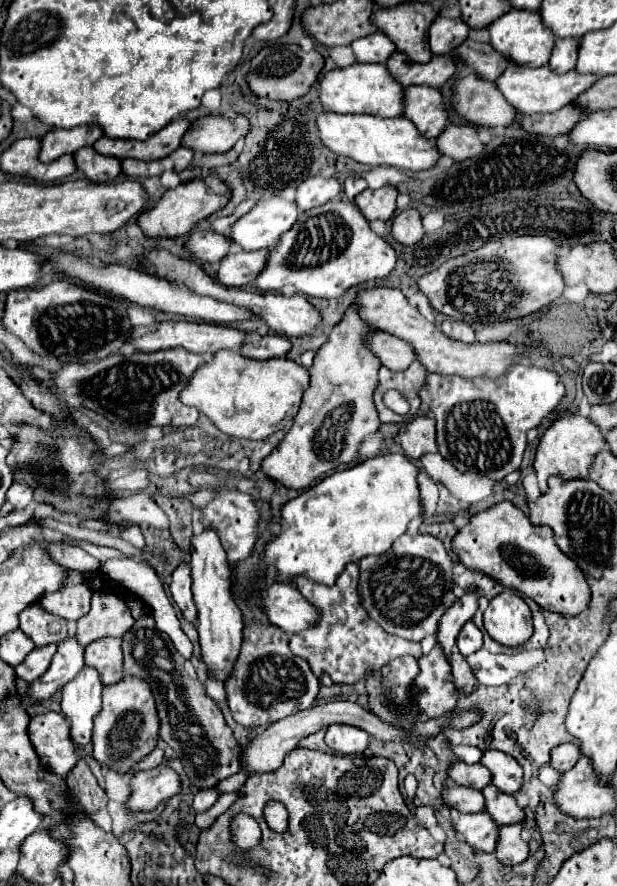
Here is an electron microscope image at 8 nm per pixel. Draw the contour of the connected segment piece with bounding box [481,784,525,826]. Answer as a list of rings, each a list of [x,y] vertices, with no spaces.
[[[487,786],[481,790],[485,798],[485,810],[491,814],[495,824],[505,826],[505,824],[515,824],[525,818],[523,810],[515,804],[515,798],[511,794],[499,792],[495,786]]]

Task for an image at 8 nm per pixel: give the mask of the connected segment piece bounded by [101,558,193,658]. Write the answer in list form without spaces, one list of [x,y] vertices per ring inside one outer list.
[[[133,558],[107,560],[107,562],[101,564],[101,570],[103,570],[105,574],[109,574],[109,578],[117,580],[123,588],[127,588],[127,590],[131,590],[133,594],[137,594],[139,598],[143,598],[143,600],[151,606],[151,610],[153,610],[153,616],[155,616],[157,628],[159,628],[161,632],[165,632],[165,634],[173,640],[175,648],[177,648],[185,658],[191,658],[193,644],[189,642],[189,638],[187,638],[185,632],[181,630],[181,624],[179,624],[179,618],[177,618],[177,612],[175,612],[173,604],[169,602],[169,598],[167,598],[167,594],[165,594],[165,588],[163,588],[161,578],[157,576],[157,572],[155,572],[147,562],[137,562],[137,560],[133,560]]]

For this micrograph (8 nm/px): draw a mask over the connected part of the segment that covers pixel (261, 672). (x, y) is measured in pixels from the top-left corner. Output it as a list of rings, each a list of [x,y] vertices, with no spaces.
[[[249,622],[243,628],[241,654],[233,676],[225,682],[225,690],[233,720],[245,728],[261,730],[267,724],[311,708],[319,694],[319,680],[313,676],[309,664],[289,650],[289,638],[281,628]]]

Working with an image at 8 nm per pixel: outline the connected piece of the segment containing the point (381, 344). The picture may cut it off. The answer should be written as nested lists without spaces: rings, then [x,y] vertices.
[[[377,332],[369,336],[369,348],[379,356],[381,364],[393,372],[407,370],[415,360],[415,352],[411,344],[399,340],[397,336],[387,336],[387,332]]]

